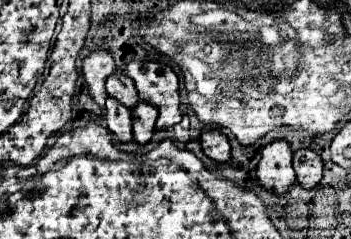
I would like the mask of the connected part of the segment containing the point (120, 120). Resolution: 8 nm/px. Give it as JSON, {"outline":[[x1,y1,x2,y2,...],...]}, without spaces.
{"outline":[[107,97,107,107,105,107,105,121,107,129,115,133,117,141,131,141,133,131,131,131,131,113,125,109,123,103,117,103,117,99]]}

